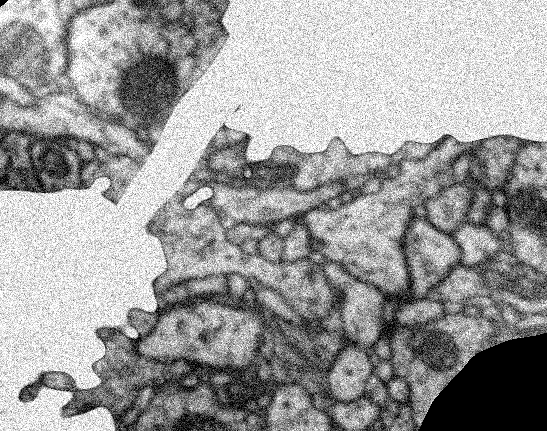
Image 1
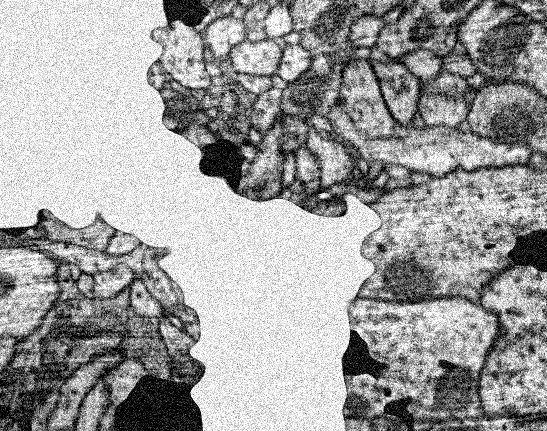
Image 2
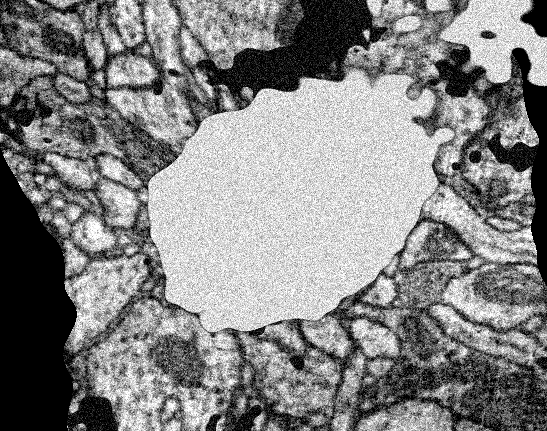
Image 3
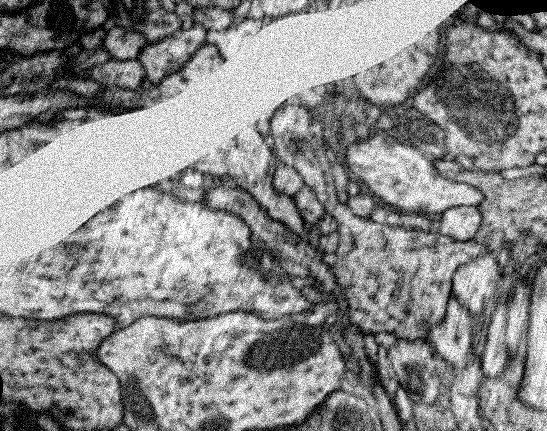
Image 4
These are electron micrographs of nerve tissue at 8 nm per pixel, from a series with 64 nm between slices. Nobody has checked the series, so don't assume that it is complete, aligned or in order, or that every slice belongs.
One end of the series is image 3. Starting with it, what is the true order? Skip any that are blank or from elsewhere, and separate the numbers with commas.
3, 2, 1, 4

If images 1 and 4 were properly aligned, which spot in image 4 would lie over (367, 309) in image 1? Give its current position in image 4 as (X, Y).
(238, 38)

